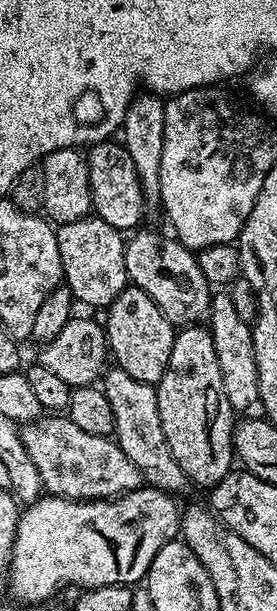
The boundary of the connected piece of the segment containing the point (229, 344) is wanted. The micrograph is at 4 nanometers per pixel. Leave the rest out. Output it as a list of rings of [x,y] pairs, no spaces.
[[[213,291],[212,303],[206,317],[206,327],[214,338],[214,350],[218,354],[218,370],[222,370],[222,386],[226,386],[226,398],[230,398],[233,413],[251,413],[248,411],[252,407],[255,409],[260,399],[258,362],[254,358],[251,323],[238,315],[231,291]]]

